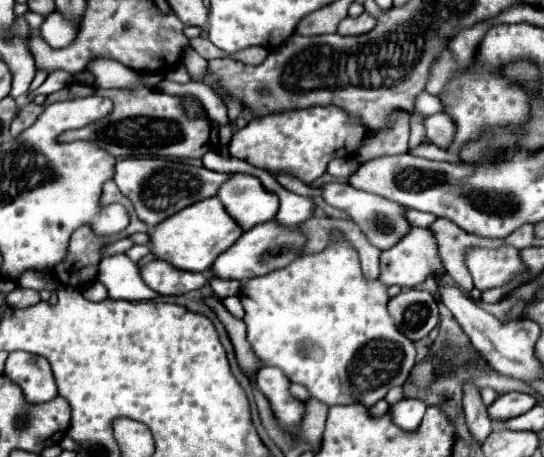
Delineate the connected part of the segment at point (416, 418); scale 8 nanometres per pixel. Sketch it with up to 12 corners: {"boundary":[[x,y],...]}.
{"boundary":[[403,399],[389,407],[397,427],[413,433],[421,425],[425,403]]}

